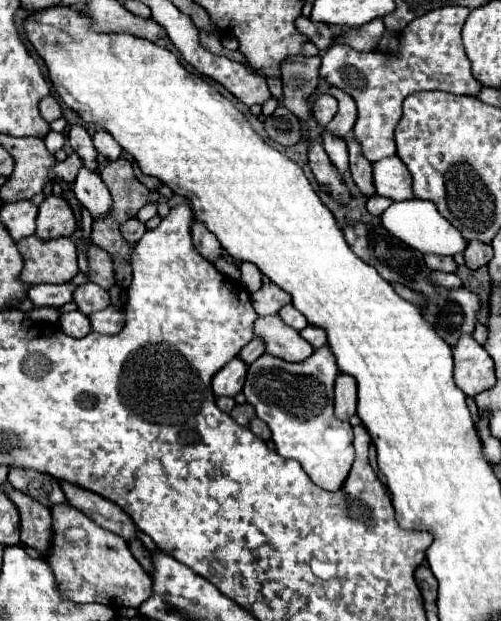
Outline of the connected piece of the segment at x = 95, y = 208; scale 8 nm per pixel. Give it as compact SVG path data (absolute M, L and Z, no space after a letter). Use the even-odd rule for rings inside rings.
M86 167L80 169L76 183L74 183L74 193L78 201L90 211L90 215L96 219L104 219L110 209L112 209L112 197L100 175L94 175Z

